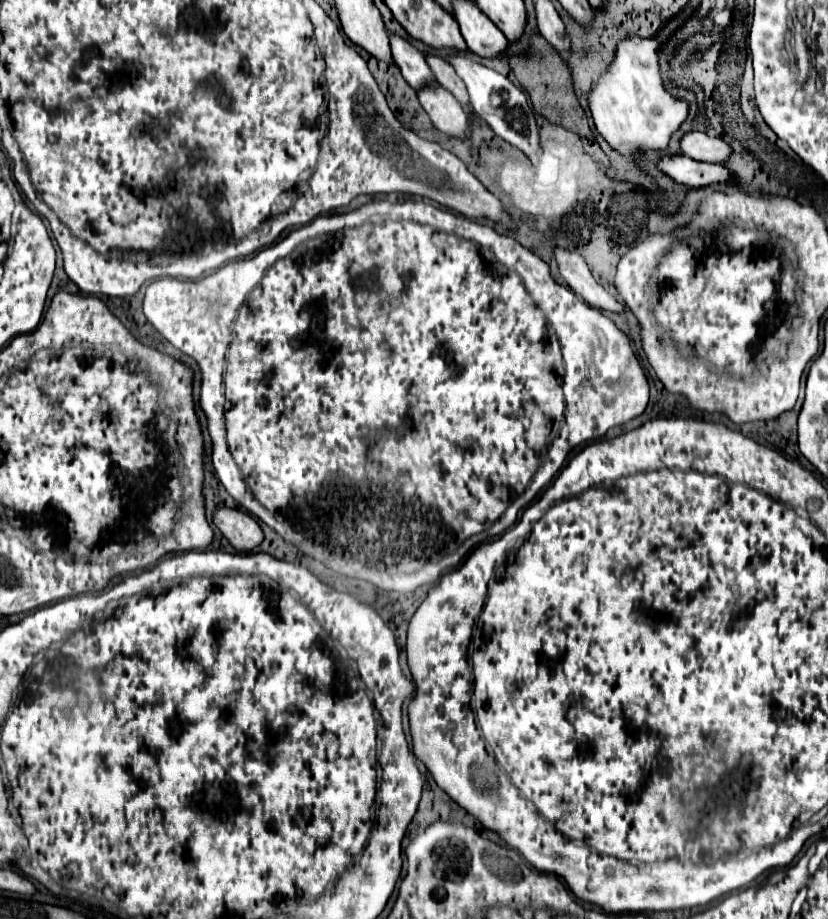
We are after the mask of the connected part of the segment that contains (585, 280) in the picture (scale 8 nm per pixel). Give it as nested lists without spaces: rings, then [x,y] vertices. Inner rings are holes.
[[[554,249],[560,275],[566,279],[566,283],[592,307],[606,309],[612,313],[624,313],[624,307],[620,301],[616,301],[590,273],[584,259],[568,249]]]

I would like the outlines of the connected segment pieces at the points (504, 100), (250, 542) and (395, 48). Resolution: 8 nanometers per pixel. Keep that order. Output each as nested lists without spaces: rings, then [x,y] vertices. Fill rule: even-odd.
[[[450,53],[448,59],[450,59],[452,67],[456,69],[458,77],[466,83],[474,111],[490,125],[490,129],[496,135],[500,135],[504,141],[508,141],[510,145],[520,149],[526,157],[530,157],[530,161],[538,159],[540,157],[540,135],[538,135],[534,111],[526,99],[526,93],[520,87],[516,87],[508,77],[504,77],[476,61],[470,61],[466,55]]]
[[[218,509],[214,513],[214,523],[236,551],[248,553],[264,541],[258,521],[238,509]]]
[[[390,35],[390,45],[392,45],[392,57],[400,67],[402,77],[414,91],[420,91],[422,87],[428,87],[436,81],[424,55],[418,49],[414,49],[408,41],[404,41],[398,35]]]

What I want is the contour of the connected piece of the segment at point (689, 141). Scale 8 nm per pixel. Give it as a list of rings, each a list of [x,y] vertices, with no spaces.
[[[690,131],[682,139],[682,151],[684,155],[696,161],[708,161],[708,163],[724,163],[732,153],[730,145],[722,141],[722,137],[700,131]]]

